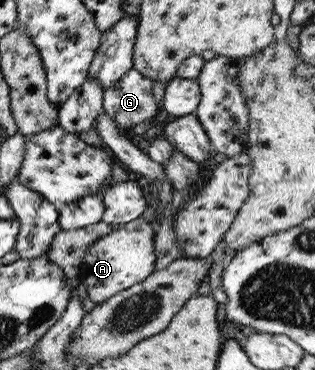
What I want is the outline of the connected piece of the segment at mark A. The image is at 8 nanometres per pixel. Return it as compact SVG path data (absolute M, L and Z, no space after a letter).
M138 217L129 223L119 225L106 233L103 237L98 237L85 252L80 263L79 280L84 281L86 295L89 300L97 305L105 303L109 297L128 289L129 287L141 283L152 271L155 263L154 252L154 231L144 218Z

